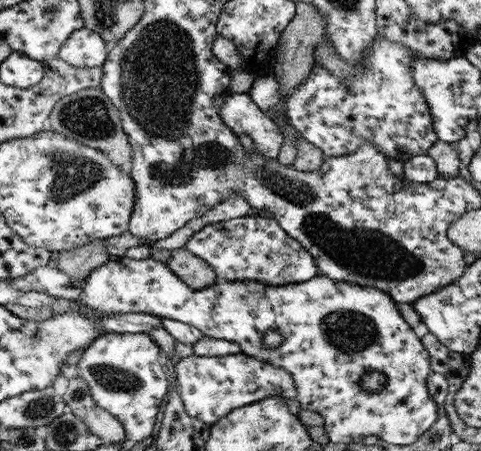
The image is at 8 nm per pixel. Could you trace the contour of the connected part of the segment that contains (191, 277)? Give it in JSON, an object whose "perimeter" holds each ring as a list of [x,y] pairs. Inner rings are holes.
{"perimeter":[[[185,247],[174,249],[166,263],[193,289],[211,287],[219,279],[213,265],[202,260],[202,257],[194,256]]]}

